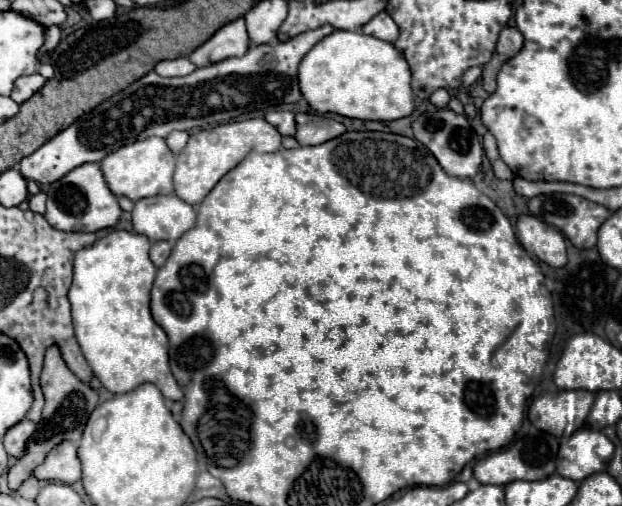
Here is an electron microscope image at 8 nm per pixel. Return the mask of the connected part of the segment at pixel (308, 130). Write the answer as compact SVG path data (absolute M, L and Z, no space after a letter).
M301 112L295 116L295 120L297 120L295 138L301 146L315 146L327 142L329 138L337 138L347 130L341 122L315 112L305 112L305 114Z

